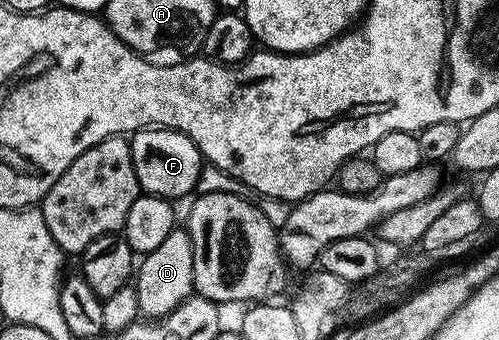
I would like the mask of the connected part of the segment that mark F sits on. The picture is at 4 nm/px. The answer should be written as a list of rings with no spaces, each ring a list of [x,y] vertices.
[[[160,127],[138,129],[132,134],[129,146],[135,163],[138,186],[146,194],[166,199],[185,196],[188,198],[196,190],[203,168],[203,158],[197,150],[197,144],[185,133],[179,132],[178,129]]]

